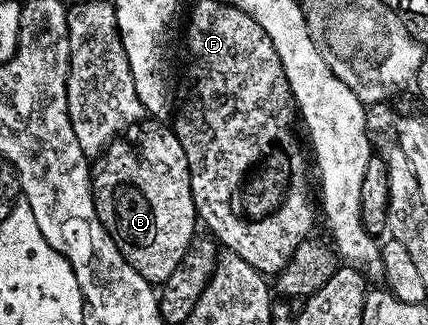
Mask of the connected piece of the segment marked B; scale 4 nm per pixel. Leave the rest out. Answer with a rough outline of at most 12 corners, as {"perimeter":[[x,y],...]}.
{"perimeter":[[169,125],[92,164],[95,213],[160,285],[199,220]]}

